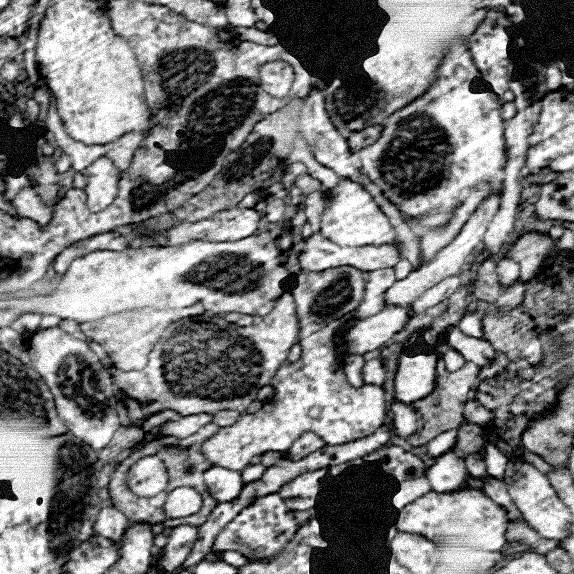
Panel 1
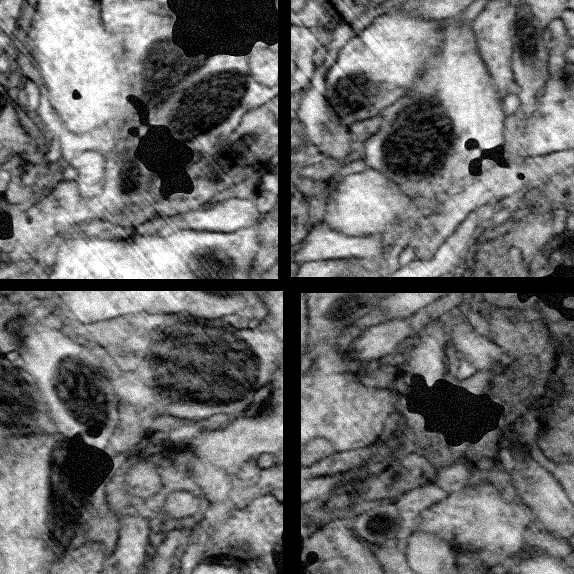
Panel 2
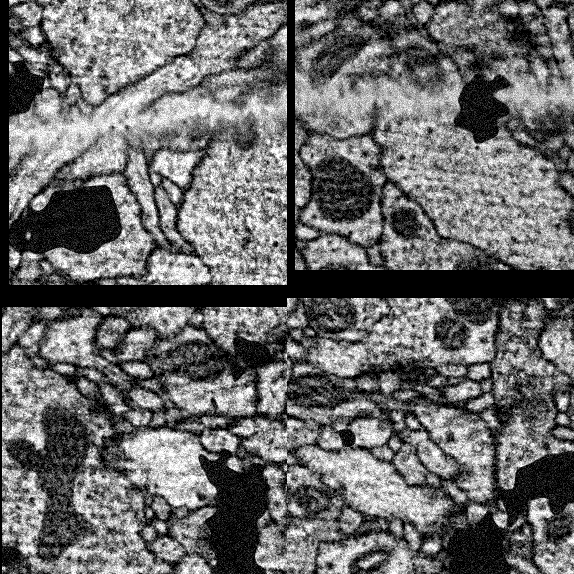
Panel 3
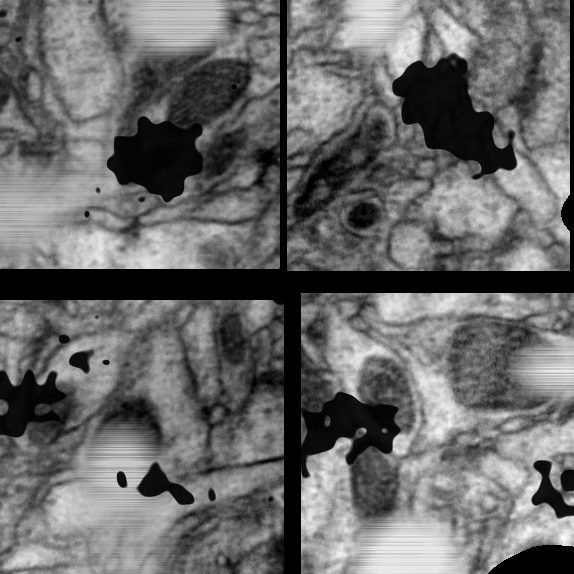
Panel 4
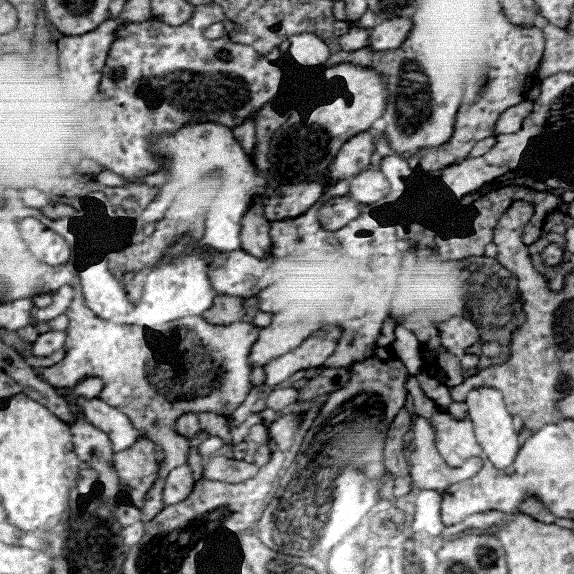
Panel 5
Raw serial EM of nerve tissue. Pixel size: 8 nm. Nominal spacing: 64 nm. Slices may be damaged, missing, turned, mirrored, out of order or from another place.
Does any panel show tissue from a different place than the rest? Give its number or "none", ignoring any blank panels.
3

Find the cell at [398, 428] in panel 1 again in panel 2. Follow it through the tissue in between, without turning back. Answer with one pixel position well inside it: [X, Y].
[416, 420]

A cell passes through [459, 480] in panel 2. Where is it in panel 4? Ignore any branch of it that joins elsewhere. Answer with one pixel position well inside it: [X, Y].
[427, 169]

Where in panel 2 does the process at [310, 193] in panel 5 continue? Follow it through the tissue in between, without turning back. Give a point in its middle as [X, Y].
[235, 214]

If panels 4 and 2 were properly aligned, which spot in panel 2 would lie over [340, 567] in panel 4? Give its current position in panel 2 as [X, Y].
[36, 565]

